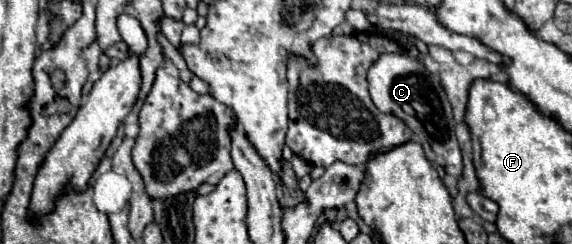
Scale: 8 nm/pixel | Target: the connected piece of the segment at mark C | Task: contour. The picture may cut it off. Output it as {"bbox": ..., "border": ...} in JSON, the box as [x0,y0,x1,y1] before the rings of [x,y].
{"bbox":[368,46,462,176],"border":[[[412,46],[406,48],[404,54],[382,54],[372,68],[368,70],[370,96],[374,106],[384,114],[398,116],[422,144],[424,154],[430,162],[438,162],[448,176],[462,176],[462,154],[454,134],[454,118],[444,88],[436,84],[426,70],[426,66],[418,60],[418,50]]]}

